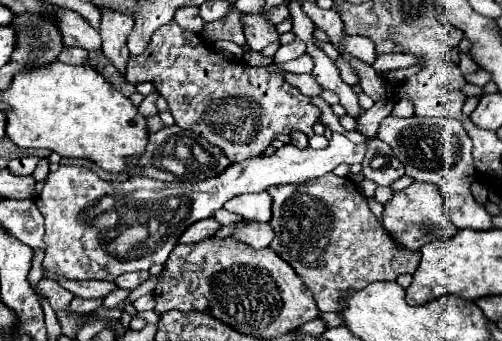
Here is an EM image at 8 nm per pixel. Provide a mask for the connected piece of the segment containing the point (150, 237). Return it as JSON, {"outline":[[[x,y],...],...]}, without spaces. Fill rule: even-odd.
{"outline":[[[332,132],[330,146],[326,150],[296,150],[294,146],[286,144],[278,148],[272,156],[256,156],[248,158],[244,162],[232,162],[224,172],[220,172],[214,178],[206,178],[202,182],[194,184],[180,184],[180,182],[158,182],[150,178],[140,178],[132,176],[124,182],[108,182],[98,178],[94,170],[82,168],[82,166],[68,166],[62,164],[56,172],[50,172],[44,184],[44,190],[36,198],[36,206],[46,218],[46,234],[44,234],[44,244],[46,244],[46,258],[44,266],[52,274],[60,274],[68,280],[116,280],[124,272],[134,272],[134,270],[148,270],[152,264],[164,264],[168,260],[168,254],[176,246],[180,234],[192,226],[194,222],[202,218],[210,218],[222,204],[238,194],[246,192],[264,192],[270,186],[280,186],[280,184],[298,184],[304,180],[320,178],[328,172],[332,172],[338,164],[358,164],[364,158],[364,144],[352,144],[344,134]],[[104,196],[114,196],[116,198],[116,208],[102,212],[98,216],[90,216],[88,210],[100,202]]]}

